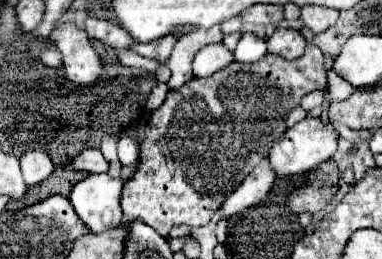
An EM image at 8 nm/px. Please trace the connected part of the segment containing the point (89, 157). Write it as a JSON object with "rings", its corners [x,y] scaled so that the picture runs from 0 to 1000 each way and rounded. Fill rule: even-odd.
{"rings":[[[217,579],[186,633],[191,633],[191,649],[223,656],[238,672],[259,672],[259,664],[285,656],[285,625],[275,618],[264,579]]]}

